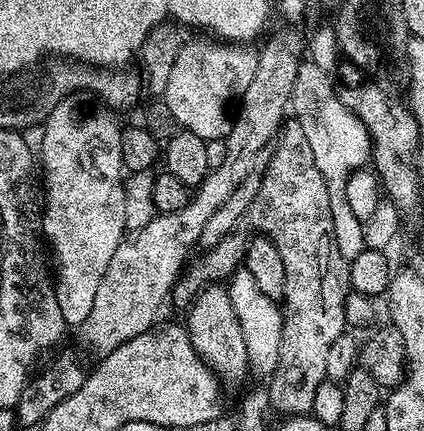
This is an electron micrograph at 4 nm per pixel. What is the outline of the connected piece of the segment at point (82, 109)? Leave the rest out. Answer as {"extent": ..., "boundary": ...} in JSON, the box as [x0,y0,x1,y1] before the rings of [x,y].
{"extent":[38,94,128,326],"boundary":[[[73,94],[58,102],[42,125],[40,152],[38,148],[39,163],[40,160],[44,163],[42,192],[46,197],[42,235],[54,257],[56,297],[68,326],[86,322],[98,286],[102,286],[106,266],[110,266],[114,250],[118,250],[126,235],[124,219],[128,208],[124,205],[122,124],[112,116],[115,116],[113,109],[95,95]]]}

